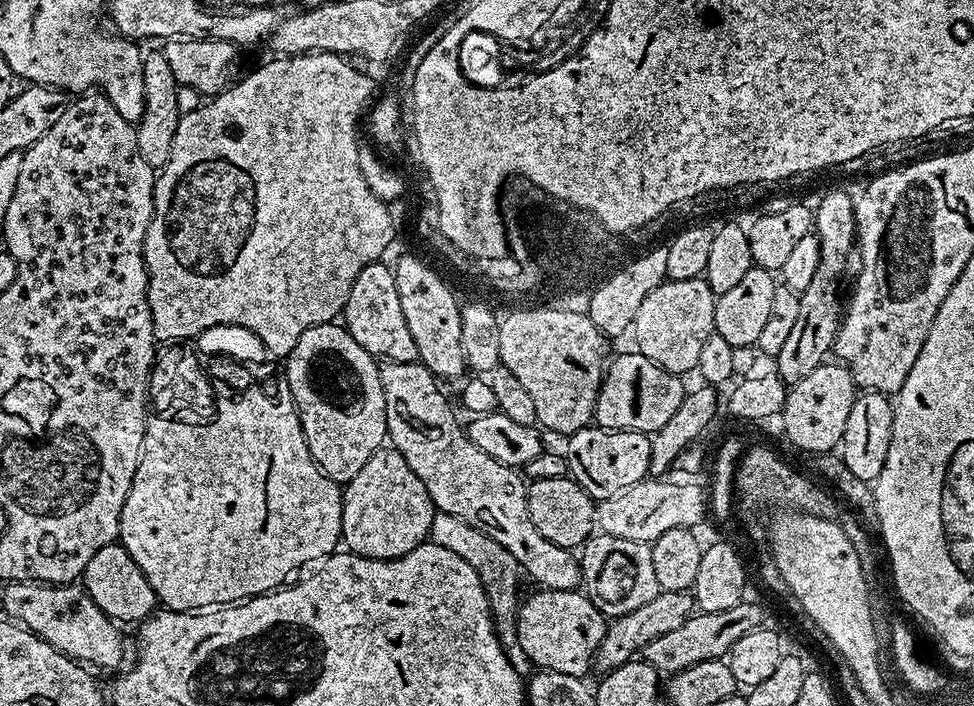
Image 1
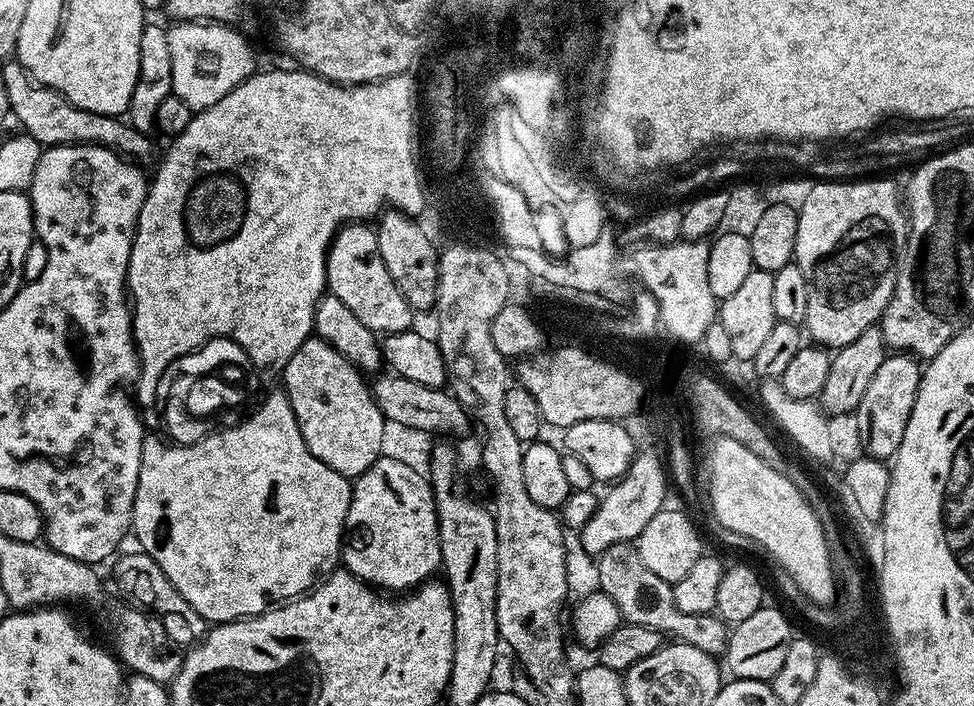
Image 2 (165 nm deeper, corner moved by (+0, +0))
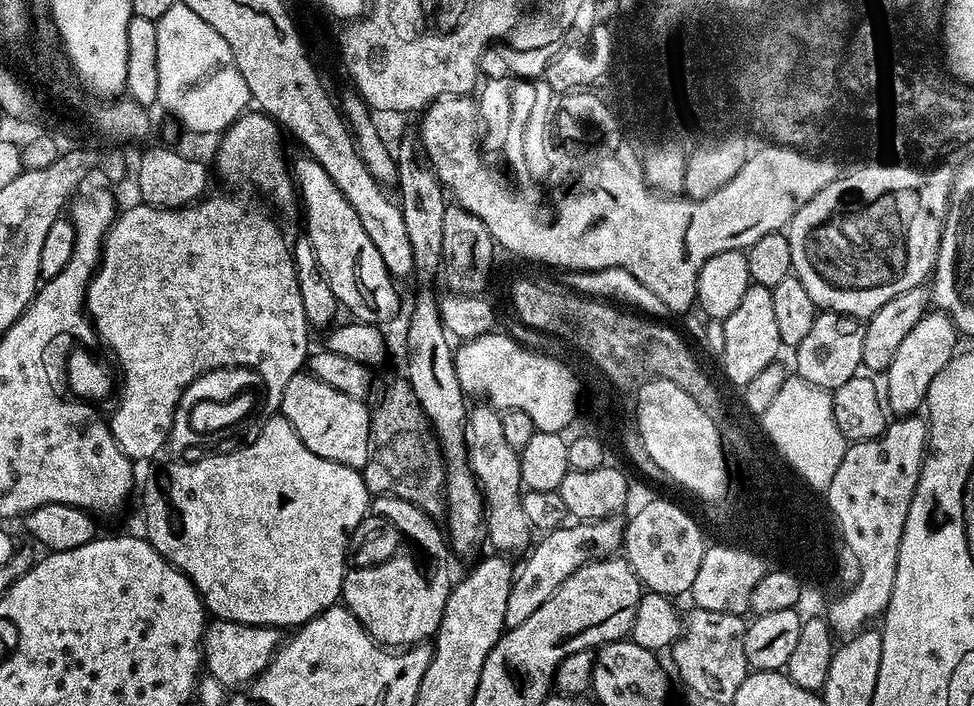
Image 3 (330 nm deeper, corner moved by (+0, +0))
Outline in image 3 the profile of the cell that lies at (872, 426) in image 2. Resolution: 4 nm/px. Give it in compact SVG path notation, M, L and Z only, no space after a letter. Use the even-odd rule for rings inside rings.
M939 310L925 312L924 317L914 326L914 330L910 330L910 334L902 338L898 351L894 353L894 362L890 362L887 372L883 373L882 396L889 413L896 412L892 414L897 417L911 416L925 407L930 382L934 382L937 374L952 361L953 356L957 355L956 339L958 339L956 324L947 312Z

